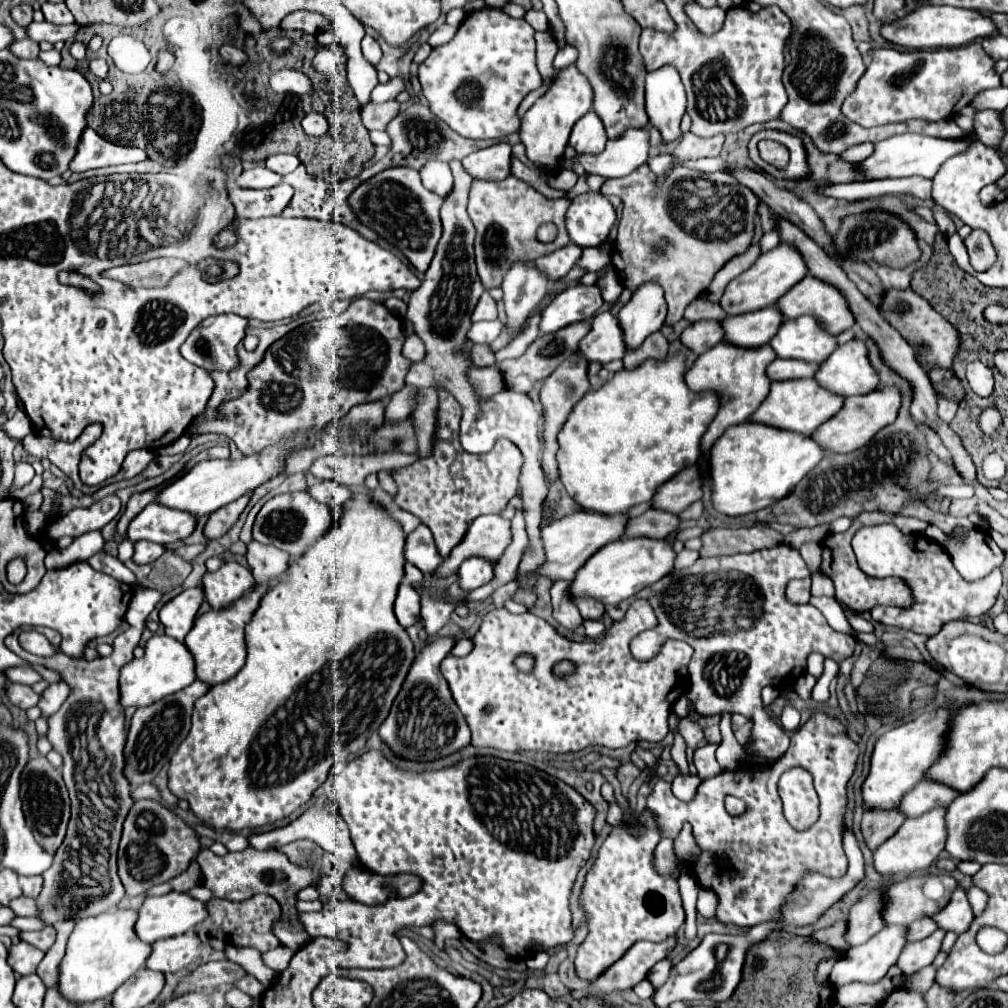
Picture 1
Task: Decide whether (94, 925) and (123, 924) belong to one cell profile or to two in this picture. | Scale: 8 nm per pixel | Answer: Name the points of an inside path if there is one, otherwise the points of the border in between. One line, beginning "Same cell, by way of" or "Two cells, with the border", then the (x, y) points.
Same cell, by way of (108, 926)

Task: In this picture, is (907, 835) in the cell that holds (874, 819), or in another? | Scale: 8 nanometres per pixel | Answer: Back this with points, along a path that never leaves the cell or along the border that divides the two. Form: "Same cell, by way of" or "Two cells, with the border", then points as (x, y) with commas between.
Two cells, with the border (873, 853), (878, 846), (881, 846), (888, 838), (896, 834), (900, 826), (903, 826), (905, 819)

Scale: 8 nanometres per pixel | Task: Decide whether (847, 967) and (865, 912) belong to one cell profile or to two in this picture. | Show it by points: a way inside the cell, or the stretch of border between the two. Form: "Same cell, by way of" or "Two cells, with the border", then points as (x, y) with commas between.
Two cells, with the border (849, 947), (861, 946), (862, 944), (865, 944), (872, 936), (875, 936), (880, 930), (883, 930), (887, 925)

